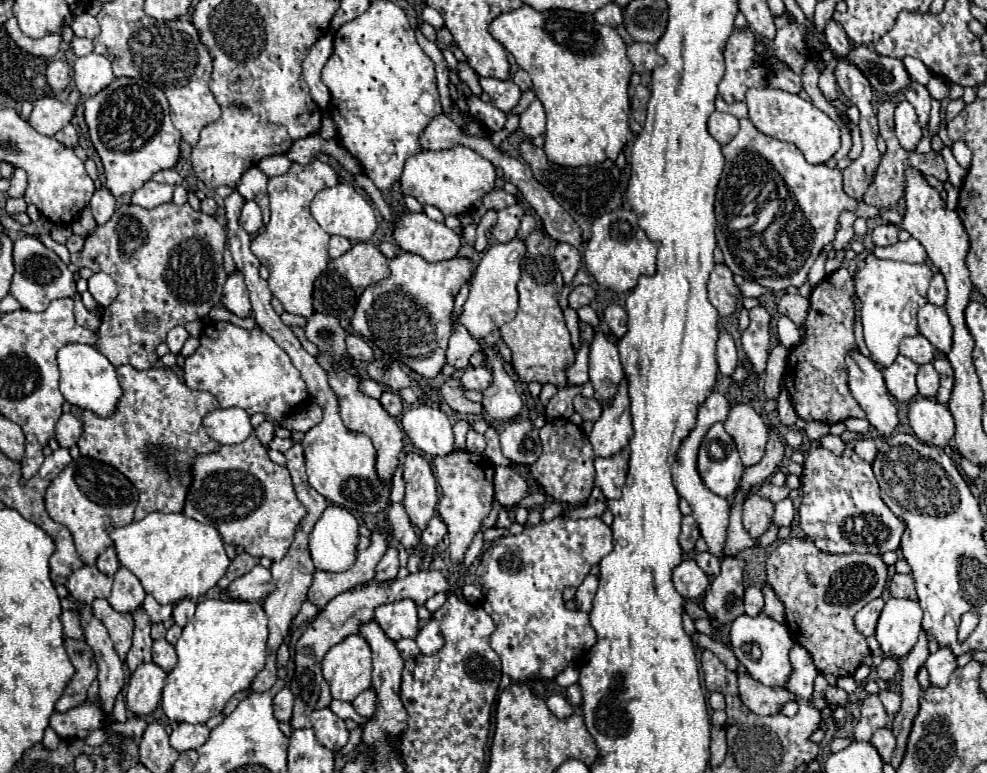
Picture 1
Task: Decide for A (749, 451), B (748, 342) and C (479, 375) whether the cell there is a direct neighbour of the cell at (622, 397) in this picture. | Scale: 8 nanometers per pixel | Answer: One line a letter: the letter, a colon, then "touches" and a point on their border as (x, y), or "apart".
A: apart
B: apart
C: apart

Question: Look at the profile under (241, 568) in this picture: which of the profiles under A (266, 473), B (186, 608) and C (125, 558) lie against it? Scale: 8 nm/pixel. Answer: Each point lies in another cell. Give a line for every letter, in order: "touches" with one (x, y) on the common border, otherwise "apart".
A: touches (251, 554)
B: apart
C: touches (224, 573)

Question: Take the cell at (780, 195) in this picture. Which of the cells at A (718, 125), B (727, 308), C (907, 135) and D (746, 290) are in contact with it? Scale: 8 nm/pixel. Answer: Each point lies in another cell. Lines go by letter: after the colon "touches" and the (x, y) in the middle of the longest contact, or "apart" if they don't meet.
A: touches (734, 135)
B: touches (728, 268)
C: apart
D: touches (759, 284)

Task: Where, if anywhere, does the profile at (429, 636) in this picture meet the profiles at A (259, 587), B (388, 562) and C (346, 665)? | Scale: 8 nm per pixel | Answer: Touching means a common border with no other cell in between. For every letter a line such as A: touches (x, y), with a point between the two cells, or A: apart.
A: apart
B: apart
C: apart

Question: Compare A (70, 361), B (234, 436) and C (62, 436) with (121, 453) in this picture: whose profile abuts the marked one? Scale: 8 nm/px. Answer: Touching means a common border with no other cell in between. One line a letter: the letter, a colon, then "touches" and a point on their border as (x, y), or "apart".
A: touches (116, 401)
B: touches (205, 428)
C: touches (83, 425)

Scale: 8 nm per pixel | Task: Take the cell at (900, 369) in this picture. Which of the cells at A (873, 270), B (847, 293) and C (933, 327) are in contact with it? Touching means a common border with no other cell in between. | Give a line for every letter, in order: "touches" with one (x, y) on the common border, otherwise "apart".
A: touches (893, 362)
B: apart
C: apart

